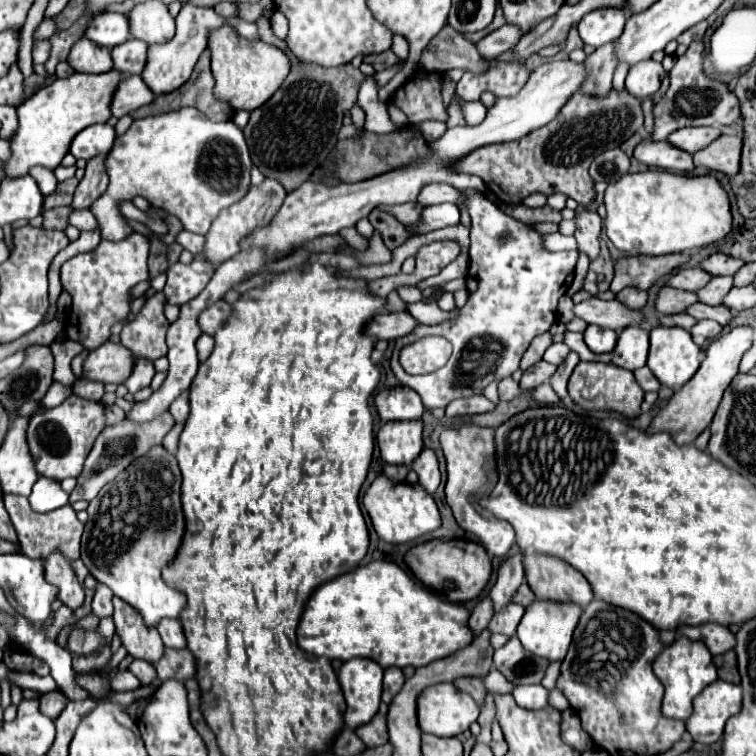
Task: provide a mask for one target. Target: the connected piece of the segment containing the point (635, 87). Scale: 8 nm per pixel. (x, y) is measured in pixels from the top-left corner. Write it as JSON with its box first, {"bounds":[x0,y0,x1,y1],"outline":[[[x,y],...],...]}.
{"bounds":[625,60,665,100],"outline":[[[655,60],[639,62],[629,68],[625,88],[627,88],[627,92],[631,92],[631,96],[643,100],[661,88],[663,76],[665,76],[665,70],[659,62],[655,62]]]}

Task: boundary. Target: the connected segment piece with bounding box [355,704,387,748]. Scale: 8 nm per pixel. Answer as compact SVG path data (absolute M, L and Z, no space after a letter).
M381 704L379 712L375 714L375 718L355 730L355 734L363 740L363 744L365 744L367 748L375 748L375 746L385 744L385 740L387 740L385 716L387 716L387 704Z

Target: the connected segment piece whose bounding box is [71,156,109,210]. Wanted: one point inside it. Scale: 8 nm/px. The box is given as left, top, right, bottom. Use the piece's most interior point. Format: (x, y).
(94, 183)

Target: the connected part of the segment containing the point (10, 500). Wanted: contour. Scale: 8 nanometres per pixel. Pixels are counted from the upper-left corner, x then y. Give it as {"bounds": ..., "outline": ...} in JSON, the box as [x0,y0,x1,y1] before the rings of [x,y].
{"bounds":[3,496,83,560],"outline":[[[3,496],[3,500],[5,500],[5,508],[7,508],[9,516],[11,516],[11,522],[13,522],[15,530],[17,530],[17,538],[19,538],[19,544],[21,544],[25,556],[43,560],[55,548],[59,548],[69,560],[79,558],[79,542],[81,542],[81,534],[83,534],[83,524],[77,520],[75,510],[69,504],[63,506],[63,508],[57,508],[53,512],[39,514],[39,512],[31,510],[27,498]]]}

